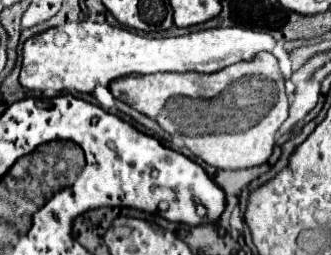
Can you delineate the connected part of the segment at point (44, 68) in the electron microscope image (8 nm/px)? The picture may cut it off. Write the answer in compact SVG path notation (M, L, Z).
M64 23L28 39L22 47L20 85L30 91L92 93L96 81L108 85L124 75L150 75L158 71L216 73L238 61L250 61L260 51L272 51L276 39L268 33L242 27L216 27L182 37L152 39L108 23Z

